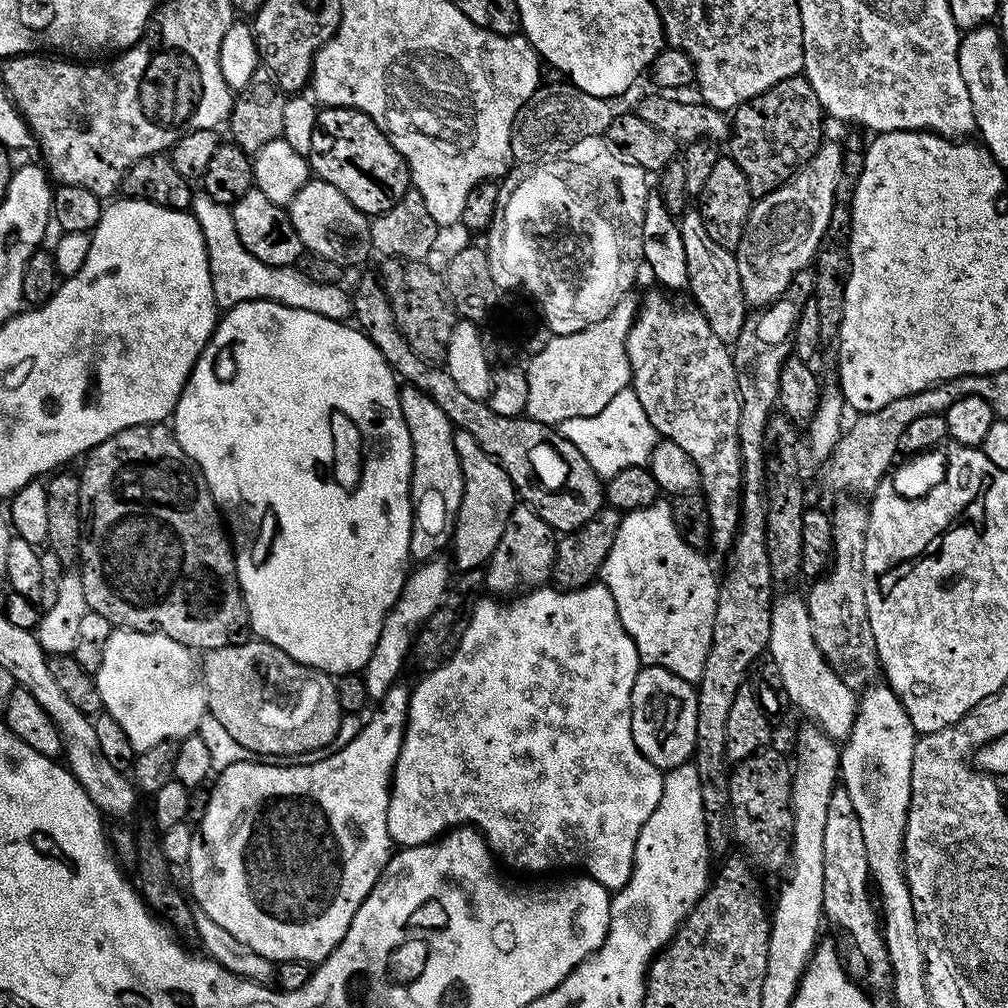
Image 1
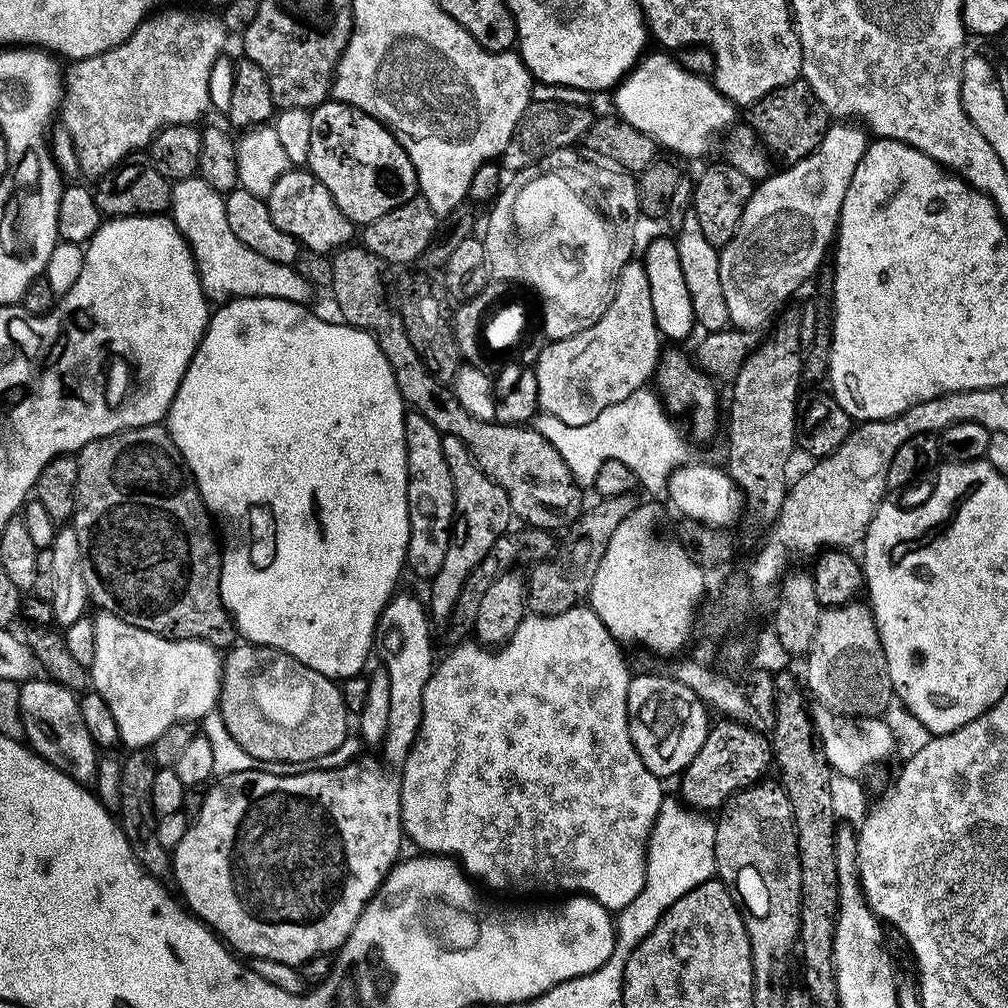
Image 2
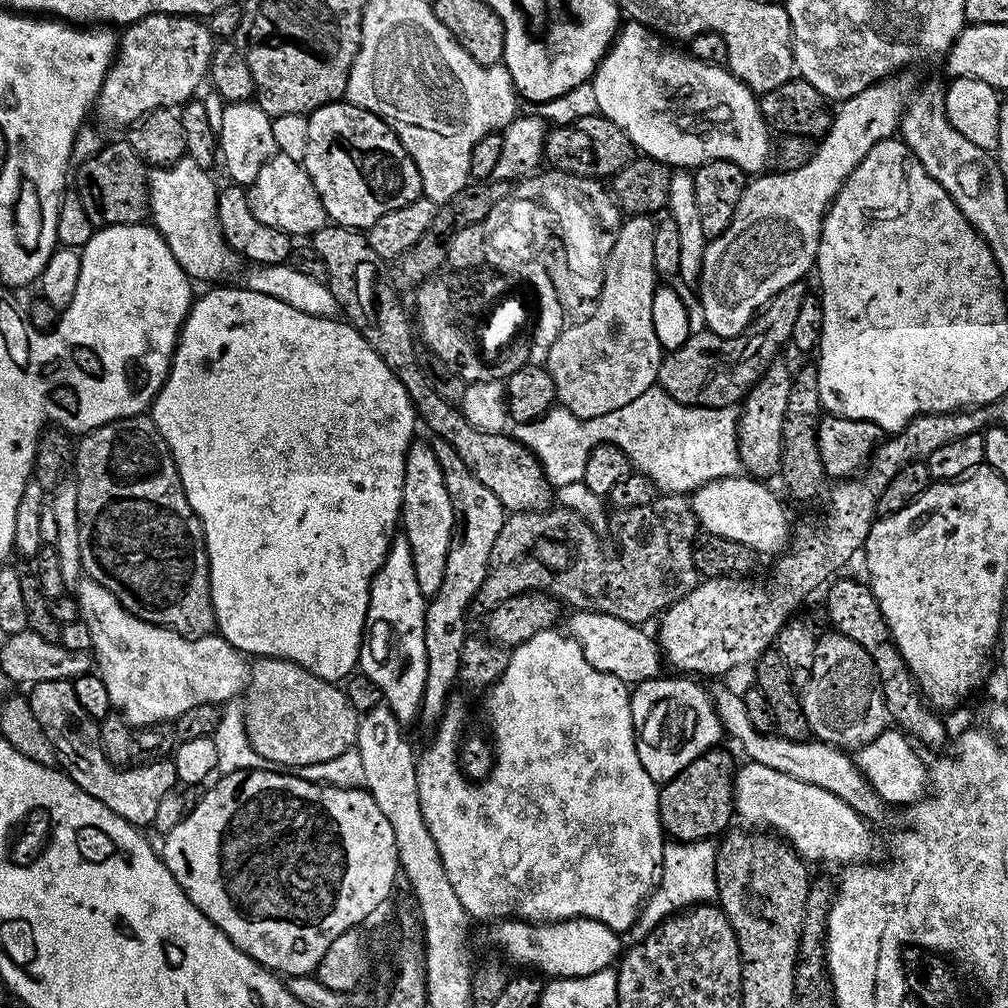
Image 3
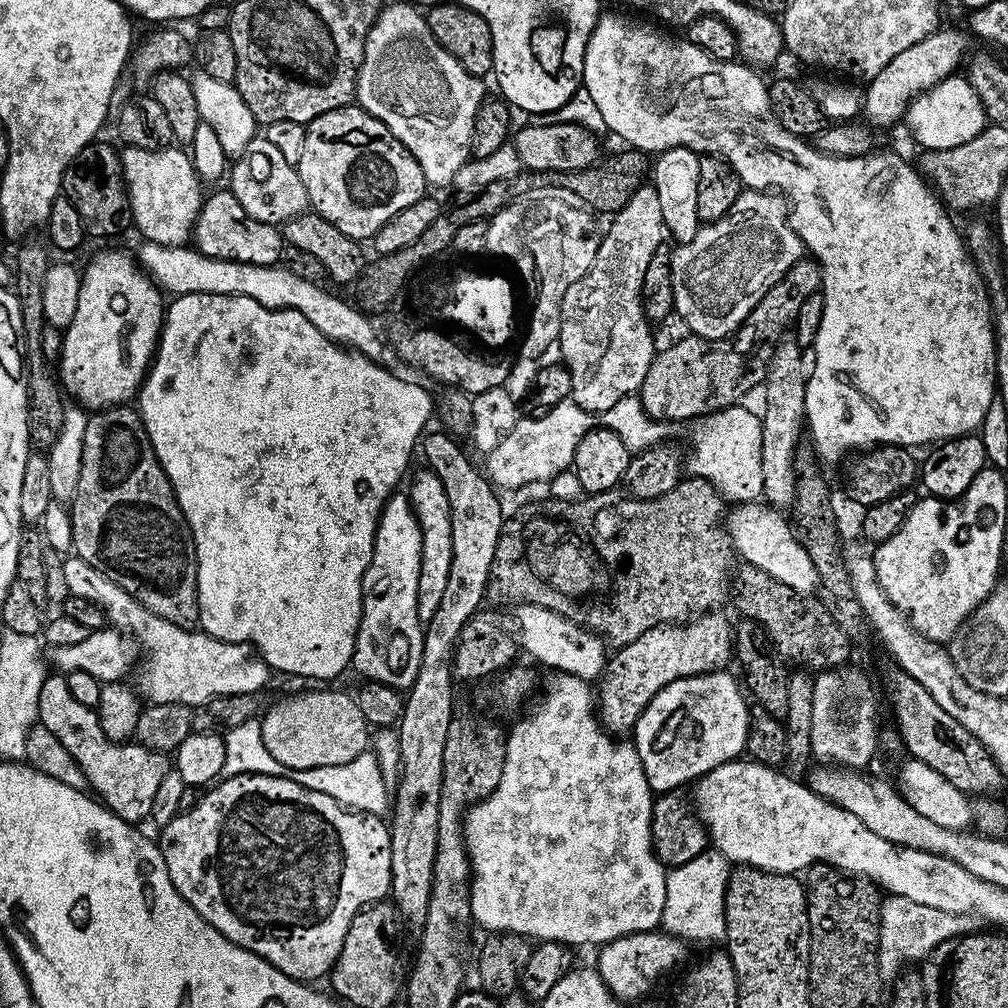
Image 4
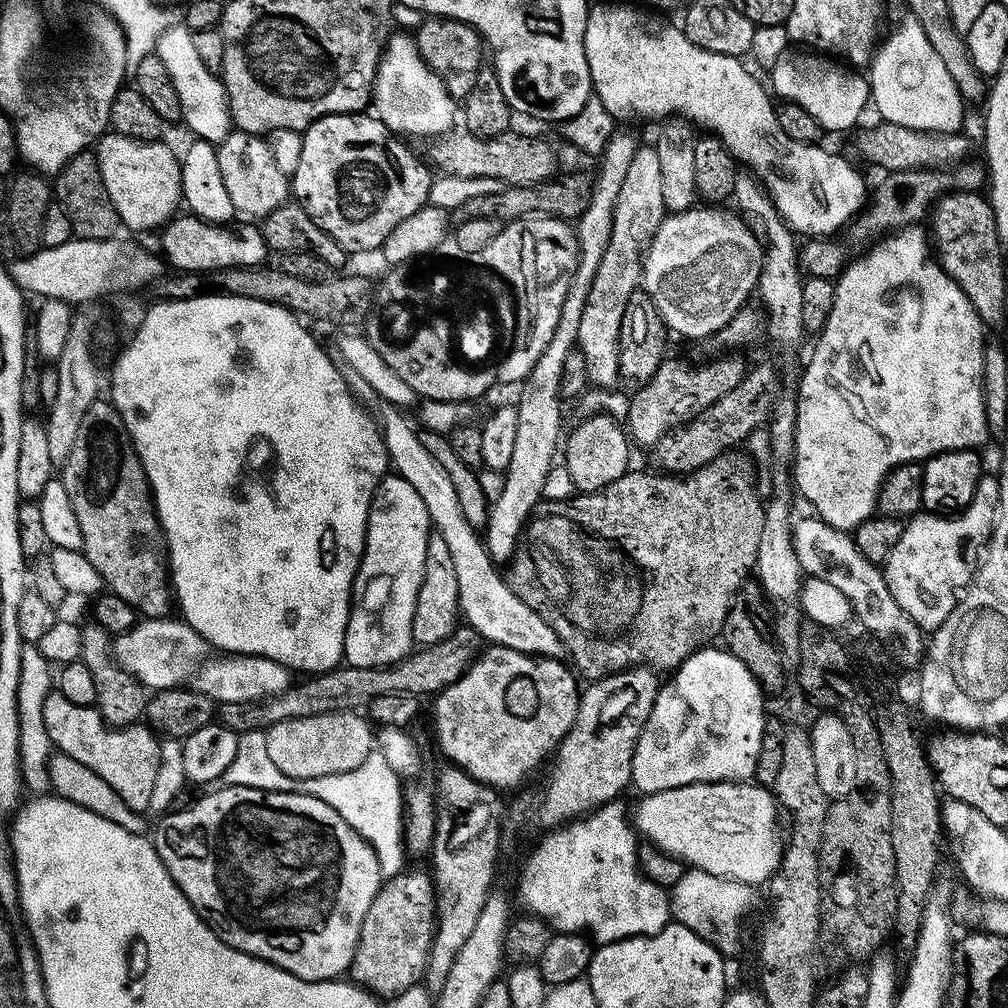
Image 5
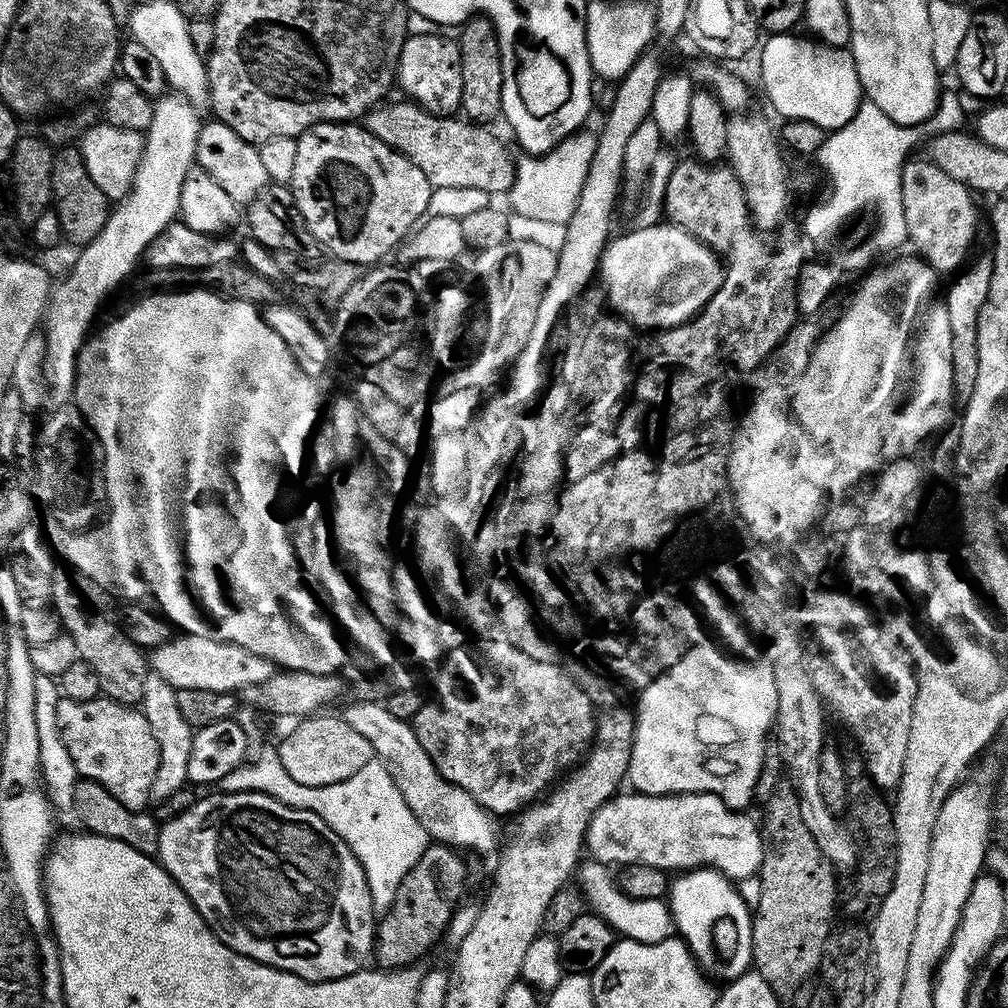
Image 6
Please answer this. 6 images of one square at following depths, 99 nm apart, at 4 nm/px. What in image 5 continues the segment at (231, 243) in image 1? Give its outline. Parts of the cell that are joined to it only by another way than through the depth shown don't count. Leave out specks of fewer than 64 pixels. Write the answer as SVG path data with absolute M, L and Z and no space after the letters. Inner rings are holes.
M105 134L100 137L94 148L98 158L98 166L102 170L102 182L106 186L106 194L110 194L110 202L114 202L114 210L118 214L121 225L132 232L148 232L151 228L163 229L164 225L177 215L181 207L180 163L178 156L171 152L160 140L135 140L129 136Z

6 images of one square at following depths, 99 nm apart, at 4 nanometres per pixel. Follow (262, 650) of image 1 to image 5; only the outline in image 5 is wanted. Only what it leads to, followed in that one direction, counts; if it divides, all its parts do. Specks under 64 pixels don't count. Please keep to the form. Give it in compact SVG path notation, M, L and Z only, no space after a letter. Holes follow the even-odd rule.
M359 711L294 718L278 722L266 732L266 754L270 754L270 762L291 779L346 774L362 766L373 750L373 725Z

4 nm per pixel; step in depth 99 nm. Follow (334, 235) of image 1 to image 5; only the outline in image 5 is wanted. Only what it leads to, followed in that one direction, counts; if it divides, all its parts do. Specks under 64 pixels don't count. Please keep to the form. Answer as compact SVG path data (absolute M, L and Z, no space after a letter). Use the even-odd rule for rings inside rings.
M233 130L226 139L220 141L216 152L226 192L230 194L230 201L241 217L269 216L289 199L289 177L284 176L282 170L278 170L278 162L274 162L274 154L270 154L270 146L264 136Z

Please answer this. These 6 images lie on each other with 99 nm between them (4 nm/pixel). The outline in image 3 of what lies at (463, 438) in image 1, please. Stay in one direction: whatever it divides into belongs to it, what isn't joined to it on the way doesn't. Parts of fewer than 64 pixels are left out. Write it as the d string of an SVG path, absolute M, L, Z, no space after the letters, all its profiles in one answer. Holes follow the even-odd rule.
M432 436L430 440L434 450L434 458L438 458L438 466L442 466L442 479L446 482L446 490L450 493L450 502L454 506L454 522L456 530L450 542L450 554L446 554L446 578L442 578L442 586L438 586L438 594L434 594L424 609L424 637L426 638L426 690L422 690L422 706L418 724L427 730L435 729L444 717L449 706L452 687L457 687L460 679L460 663L462 662L462 646L470 635L468 629L468 607L476 604L476 595L488 573L490 550L494 550L494 542L498 539L498 530L502 530L506 519L506 509L494 495L494 490L482 486L478 478L462 462L458 450L450 446L440 436Z

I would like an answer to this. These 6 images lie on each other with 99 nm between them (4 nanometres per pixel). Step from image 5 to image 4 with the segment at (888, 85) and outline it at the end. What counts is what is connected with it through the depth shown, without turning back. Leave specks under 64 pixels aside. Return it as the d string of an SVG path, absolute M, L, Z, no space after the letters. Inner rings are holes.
M953 74L945 78L942 82L938 82L929 88L926 92L921 92L909 103L906 113L906 125L912 131L912 136L921 145L921 149L932 149L934 151L944 151L947 148L958 146L961 141L974 139L978 137L986 125L986 117L982 102L979 100L978 94L975 93L974 87L968 81L967 75Z

